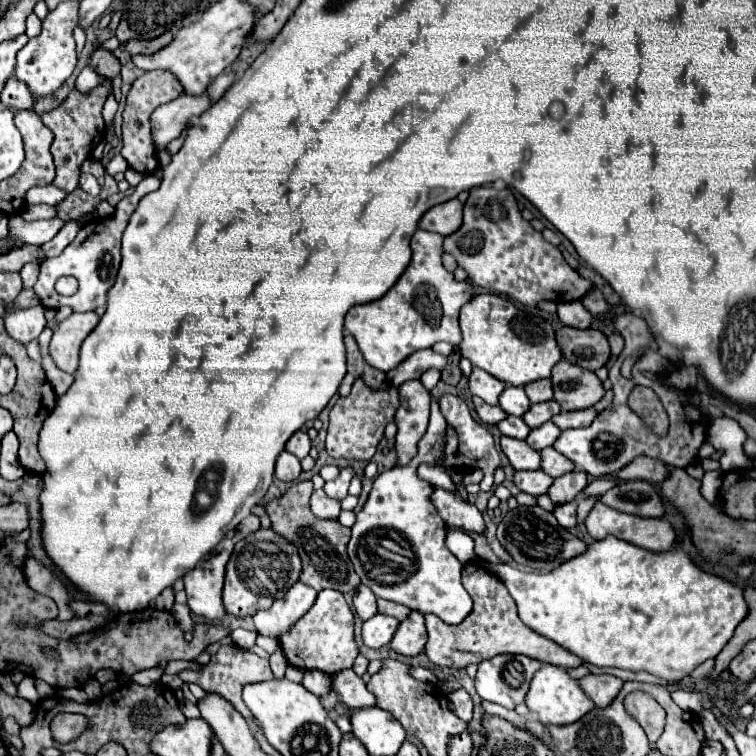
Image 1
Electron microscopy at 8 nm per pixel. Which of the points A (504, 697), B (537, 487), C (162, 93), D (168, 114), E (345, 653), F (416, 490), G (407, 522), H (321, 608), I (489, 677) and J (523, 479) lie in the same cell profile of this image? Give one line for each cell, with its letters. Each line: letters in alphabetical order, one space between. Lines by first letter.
A I
B J
C
D
E H
F G

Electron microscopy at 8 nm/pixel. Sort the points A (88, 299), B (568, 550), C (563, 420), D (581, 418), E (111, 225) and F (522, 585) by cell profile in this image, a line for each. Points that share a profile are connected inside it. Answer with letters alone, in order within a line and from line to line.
A E
B
C D
F

